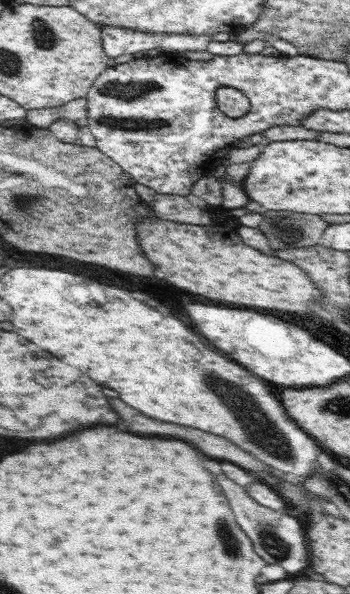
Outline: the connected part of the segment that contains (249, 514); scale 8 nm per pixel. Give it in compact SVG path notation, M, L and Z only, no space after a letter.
M200 455L200 457L202 457L202 463L206 465L206 469L210 469L210 473L216 477L216 481L220 483L220 487L224 489L224 493L226 493L226 497L230 501L230 507L232 507L232 511L236 515L238 525L244 529L244 533L254 543L254 551L262 559L266 560L266 563L279 563L288 574L300 573L303 567L308 567L311 564L310 559L308 559L308 551L304 548L304 527L298 524L295 517L282 514L275 509L258 504L254 498L248 497L248 493L246 493L244 487L236 485L234 481L230 481L224 475L224 471L220 469L218 461L212 461L206 455Z

